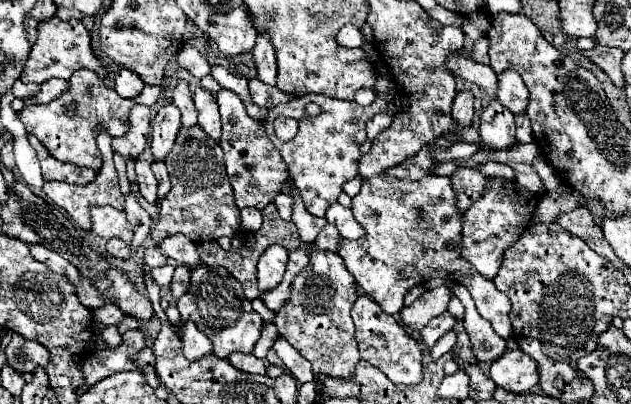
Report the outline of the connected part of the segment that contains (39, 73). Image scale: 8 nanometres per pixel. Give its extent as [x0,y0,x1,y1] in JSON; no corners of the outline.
[21,17,107,83]

